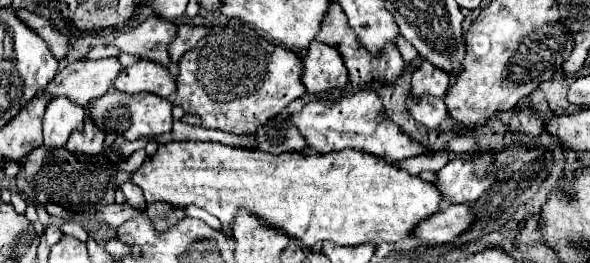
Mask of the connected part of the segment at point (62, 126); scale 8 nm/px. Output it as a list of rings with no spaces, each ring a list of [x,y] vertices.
[[[56,97],[46,107],[42,129],[44,147],[64,147],[72,131],[84,129],[84,109],[66,97]]]

